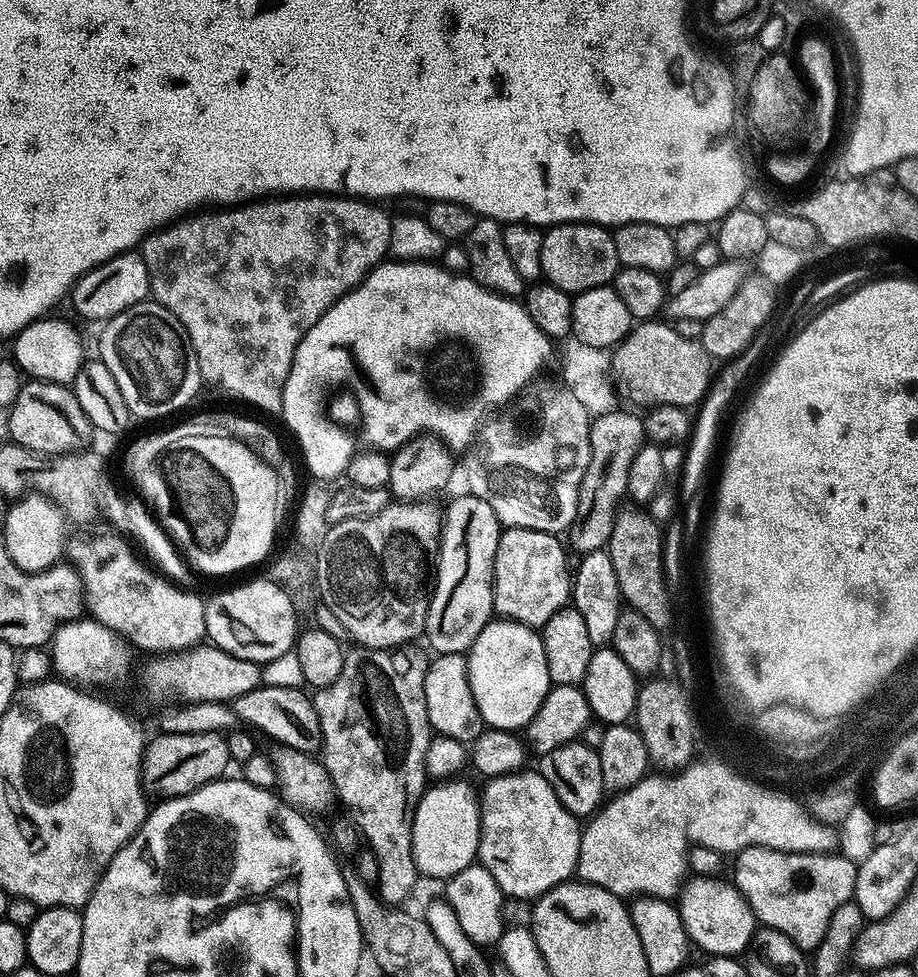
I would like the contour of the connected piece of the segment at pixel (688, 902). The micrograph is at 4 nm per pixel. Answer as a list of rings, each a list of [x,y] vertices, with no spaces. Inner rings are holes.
[[[700,876],[684,886],[678,902],[680,917],[686,926],[689,939],[709,957],[739,957],[749,951],[753,937],[758,931],[756,915],[746,898],[736,889],[735,883],[715,880],[712,876]]]

